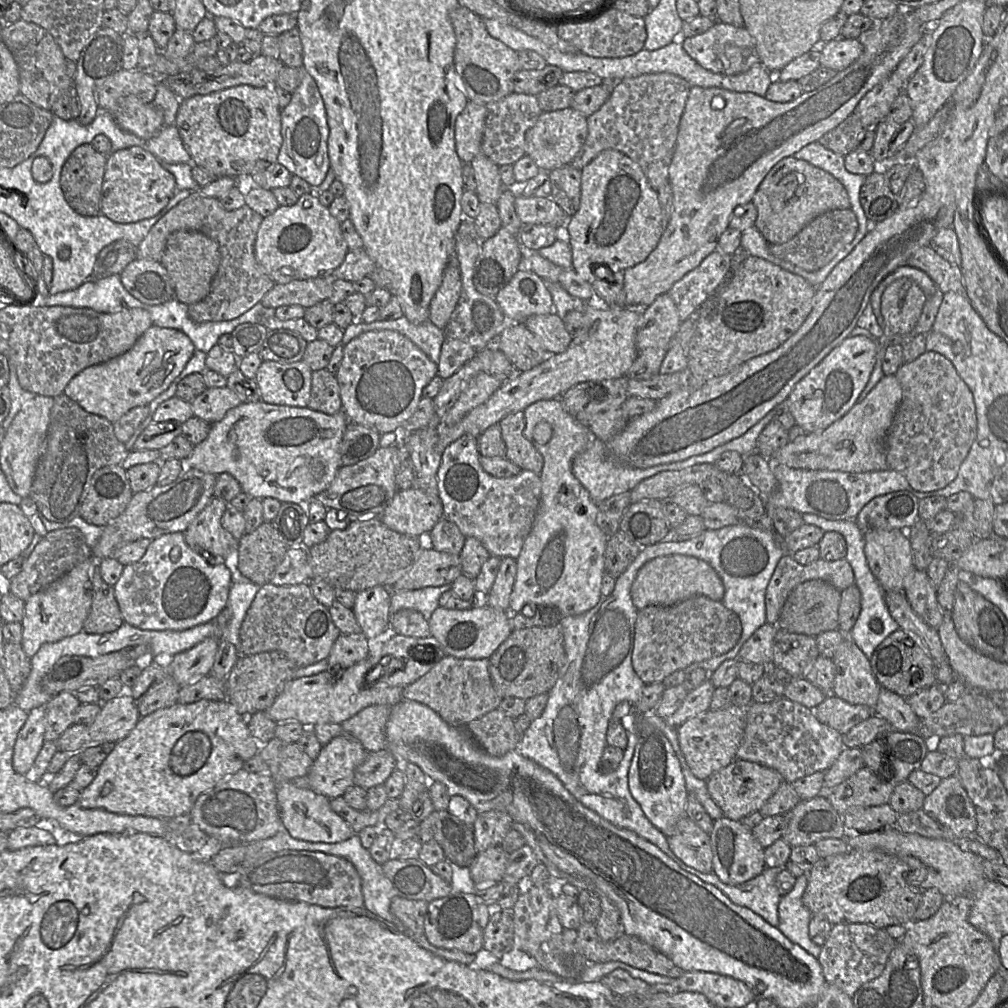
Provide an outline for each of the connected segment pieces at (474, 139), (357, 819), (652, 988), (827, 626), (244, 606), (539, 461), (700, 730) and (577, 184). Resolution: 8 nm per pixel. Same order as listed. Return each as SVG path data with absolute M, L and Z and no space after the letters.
M468 101L455 121L455 147L463 163L471 160L481 152L486 120L486 105Z
M343 796L331 798L331 809L346 821L353 832L358 833L367 826L381 827L386 816L399 809L399 799L388 798L376 811L358 811L347 804Z
M616 969L603 976L599 982L618 996L653 995L658 993L674 995L681 992L679 987L671 984L649 985L643 980L633 978L628 972L622 969Z
M809 580L797 585L788 595L777 622L778 629L790 633L816 637L820 633L836 630L839 627L838 609L841 591L828 582Z
M245 577L235 579L231 585L226 604L226 608L230 611L230 621L222 630L222 639L231 642L237 649L241 625L259 588L259 585Z
M519 411L506 416L498 423L498 426L506 446L505 457L519 468L540 475L544 459L524 436L524 412Z
M732 704L717 710L709 709L687 720L677 728L681 751L694 776L701 780L707 780L715 772L725 768L736 759L736 753L746 726L747 709L748 706L736 706Z
M565 164L549 172L551 182L551 199L553 199L568 216L574 215L580 205L581 170Z

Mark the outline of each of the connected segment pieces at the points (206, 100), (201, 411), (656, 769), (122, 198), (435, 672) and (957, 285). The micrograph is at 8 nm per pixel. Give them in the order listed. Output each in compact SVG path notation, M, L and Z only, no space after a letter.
M238 85L207 95L195 95L180 100L175 126L193 166L198 166L218 178L233 177L238 181L249 182L252 174L266 170L271 164L277 162L282 145L281 109L272 87Z
M225 386L207 388L190 405L195 417L209 424L214 424L222 420L230 409L241 403L239 396Z
M642 730L638 734L634 757L628 773L629 789L633 798L640 804L644 814L666 837L675 832L675 826L686 813L688 791L681 764L668 739L659 731Z
M134 146L126 149L121 149L119 151L111 152L109 155L107 155L107 162L101 191L101 214L105 215L110 220L117 223L136 223L145 219L152 218L157 215L169 203L169 201L174 197L176 193L177 184L174 176L165 168L163 168L162 162L160 160L158 160L154 155L152 155L144 148Z
M445 656L429 672L403 688L403 699L433 709L448 724L466 728L471 721L496 709L501 698L492 683L489 659L463 659Z
M930 246L918 248L907 260L906 265L924 271L942 293L964 293L961 268L945 260Z

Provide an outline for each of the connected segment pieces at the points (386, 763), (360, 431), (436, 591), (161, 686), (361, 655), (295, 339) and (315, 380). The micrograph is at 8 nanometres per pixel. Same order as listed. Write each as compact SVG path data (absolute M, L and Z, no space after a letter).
M387 749L370 752L354 772L354 785L364 789L383 785L396 769L396 764L396 758Z
M349 422L340 445L341 465L350 466L372 456L380 447L381 434Z
M442 585L415 590L392 591L389 613L392 615L401 609L414 609L428 621L439 606L440 596L450 589L451 585Z
M167 675L137 702L140 716L146 716L156 710L175 704L178 699L180 688L181 686L174 678Z
M362 632L360 634L340 634L327 657L329 667L326 671L336 674L337 669L342 671L367 658L368 654L368 639L362 634Z
M288 329L268 330L258 355L262 361L293 363L302 361L307 342L299 333Z
M326 368L312 371L308 408L327 415L334 415L342 410L338 381Z

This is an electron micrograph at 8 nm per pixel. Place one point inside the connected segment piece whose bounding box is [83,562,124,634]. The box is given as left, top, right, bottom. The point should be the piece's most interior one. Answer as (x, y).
(105, 616)

